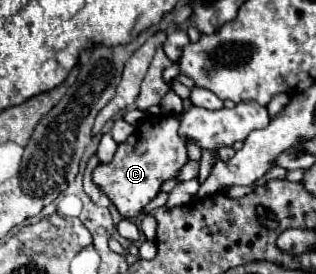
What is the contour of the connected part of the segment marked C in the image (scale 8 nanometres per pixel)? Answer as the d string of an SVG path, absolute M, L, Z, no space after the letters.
M156 115L148 117L136 125L134 133L118 145L110 163L98 163L92 171L92 183L98 185L102 195L110 199L110 203L120 211L122 217L134 219L144 207L156 199L162 189L162 183L174 179L180 169L188 163L186 155L186 139L178 133L180 117L178 115Z

